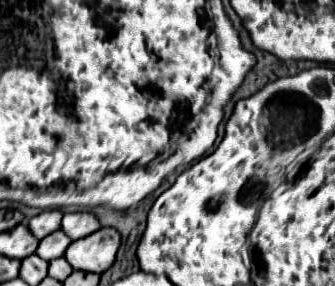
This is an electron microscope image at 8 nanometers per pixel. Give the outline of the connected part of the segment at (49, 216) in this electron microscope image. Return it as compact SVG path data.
M45 210L45 212L41 212L29 220L29 228L35 234L35 238L41 240L47 234L61 228L61 218L63 218L61 210Z

